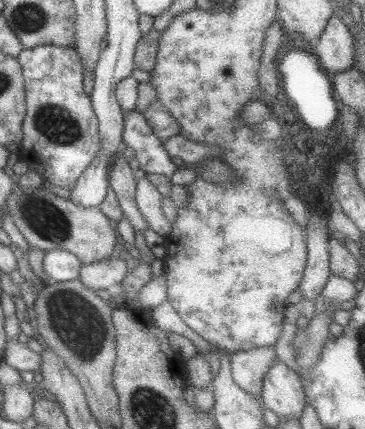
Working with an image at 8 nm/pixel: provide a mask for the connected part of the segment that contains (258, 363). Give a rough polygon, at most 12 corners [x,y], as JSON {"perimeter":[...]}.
{"perimeter":[[274,346],[232,354],[236,385],[261,400]]}

